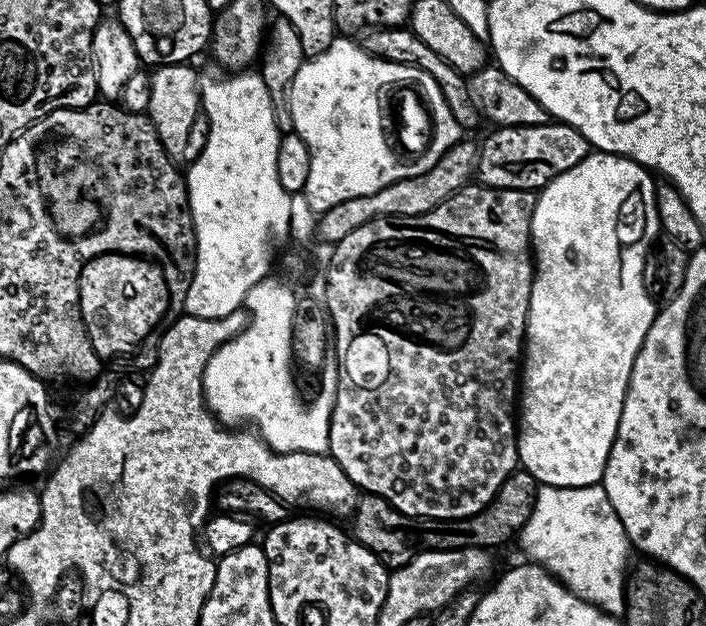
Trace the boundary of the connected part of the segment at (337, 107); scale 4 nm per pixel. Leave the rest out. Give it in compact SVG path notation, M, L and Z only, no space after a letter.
M333 38L326 51L315 53L311 58L304 60L287 87L287 103L289 112L293 116L295 135L300 135L301 142L308 147L308 174L304 182L304 196L314 214L326 212L348 199L372 195L392 183L432 169L442 153L452 148L464 136L464 129L454 118L449 102L441 87L438 86L437 80L430 75L417 73L415 76L423 90L421 93L427 105L428 102L430 104L429 115L433 121L433 131L429 144L416 167L396 168L396 160L392 160L392 152L388 152L388 144L384 144L384 132L380 132L383 122L380 120L380 108L376 108L376 88L372 88L372 56L364 60L363 47L352 40L355 39Z

